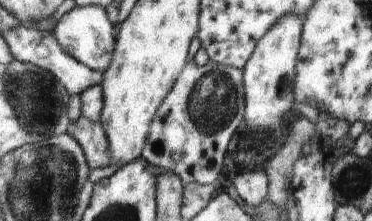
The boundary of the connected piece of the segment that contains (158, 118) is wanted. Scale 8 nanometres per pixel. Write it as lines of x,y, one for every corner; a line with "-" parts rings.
188,58
188,64
184,65
175,86
163,104
160,104
152,120
141,158
147,160
149,164
174,172
181,178
184,186
190,183
212,184
222,172
222,162
226,158
228,144
236,128
244,120
244,89
242,70
210,60
204,66
197,66
194,58

